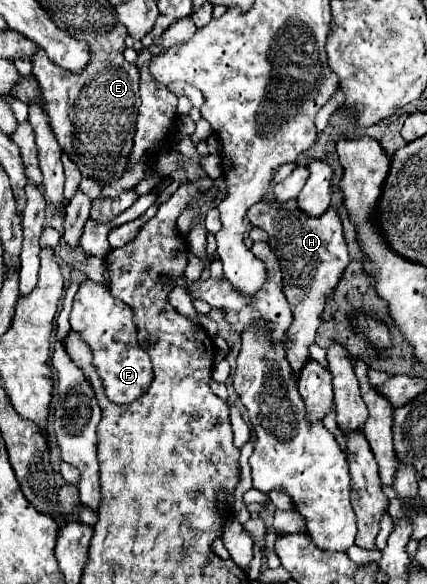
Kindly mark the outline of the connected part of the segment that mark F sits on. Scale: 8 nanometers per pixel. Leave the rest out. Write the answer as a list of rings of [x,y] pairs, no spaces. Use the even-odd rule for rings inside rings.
[[[83,279],[73,301],[73,311],[69,317],[71,329],[81,333],[83,341],[93,351],[93,363],[105,385],[105,393],[115,403],[131,403],[141,397],[153,377],[151,359],[137,343],[137,325],[133,323],[135,311],[123,301],[111,297],[108,287]]]

